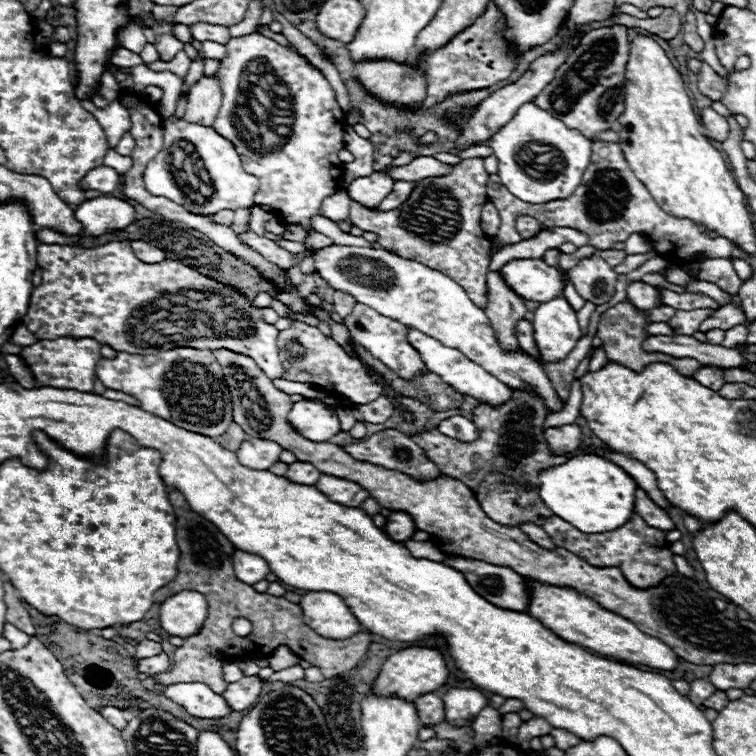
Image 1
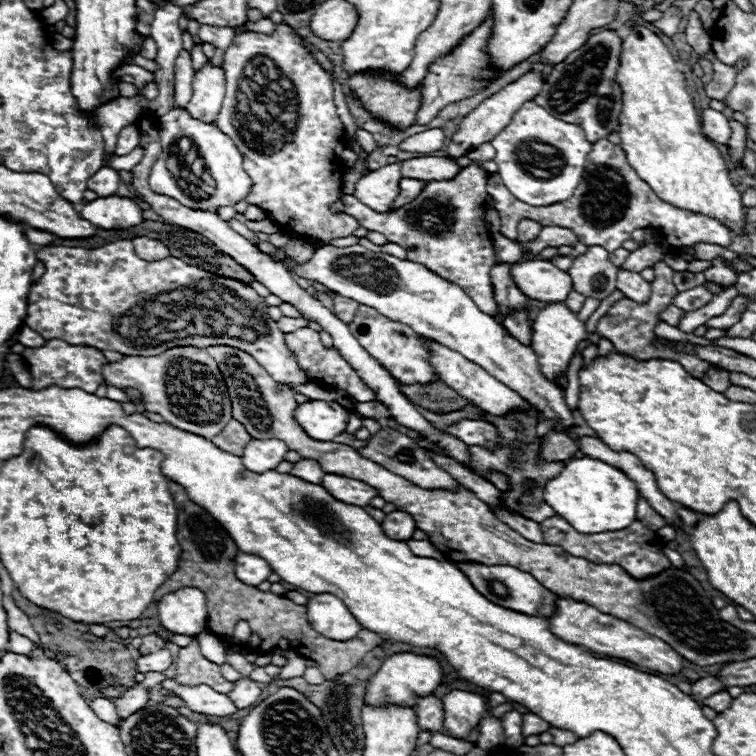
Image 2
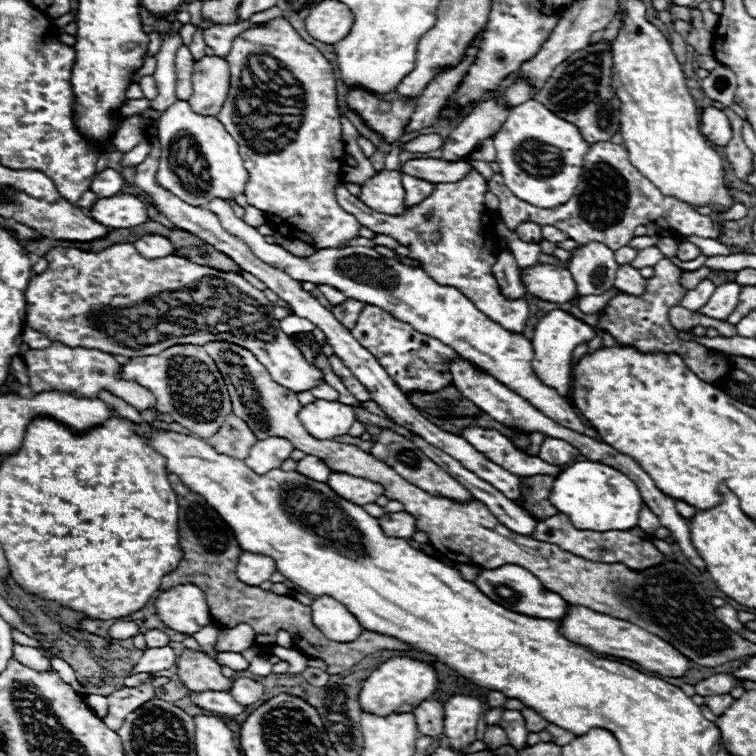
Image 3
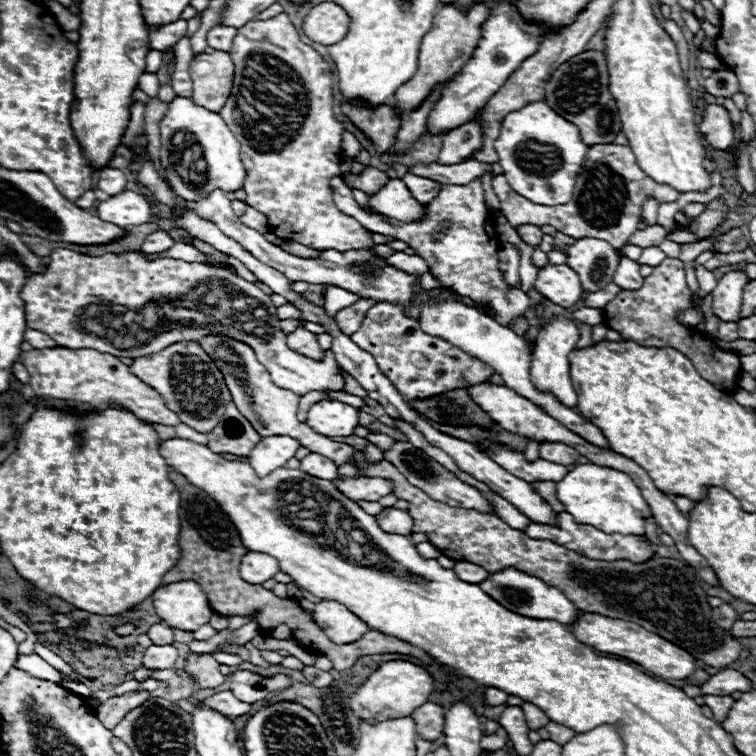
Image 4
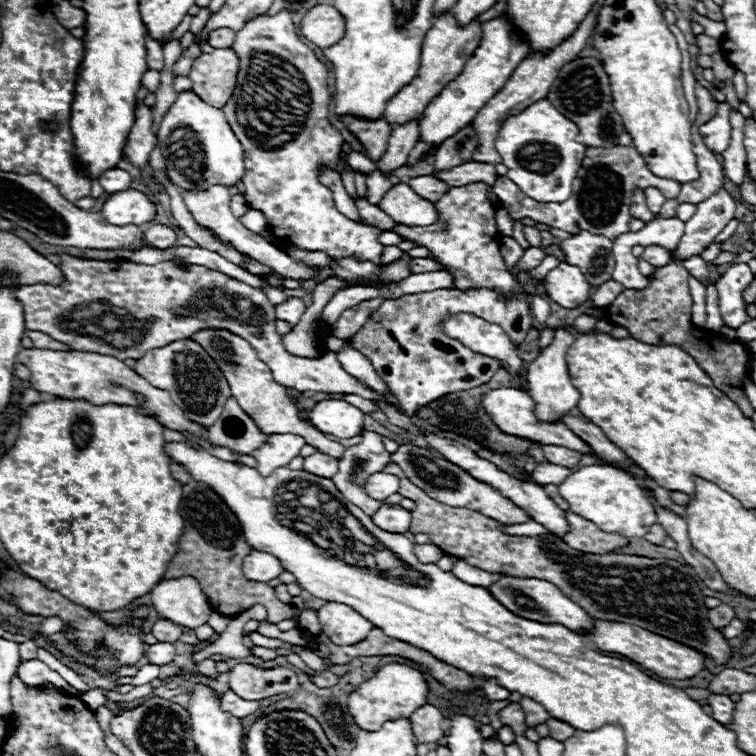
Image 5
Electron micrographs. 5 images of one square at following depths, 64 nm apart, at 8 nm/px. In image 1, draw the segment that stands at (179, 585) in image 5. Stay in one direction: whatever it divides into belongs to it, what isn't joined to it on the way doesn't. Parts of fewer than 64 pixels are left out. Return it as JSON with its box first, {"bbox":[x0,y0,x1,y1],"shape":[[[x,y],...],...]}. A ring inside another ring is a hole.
{"bbox":[160,590,208,638],"shape":[[[182,590],[160,604],[160,626],[168,636],[188,638],[200,632],[206,616],[208,602],[194,590]]]}

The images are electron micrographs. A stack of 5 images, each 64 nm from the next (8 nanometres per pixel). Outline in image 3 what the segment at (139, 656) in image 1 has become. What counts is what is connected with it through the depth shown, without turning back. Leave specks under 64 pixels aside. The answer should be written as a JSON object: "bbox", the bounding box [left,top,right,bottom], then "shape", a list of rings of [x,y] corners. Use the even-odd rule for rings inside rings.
{"bbox":[144,630,170,648],"shape":[[[148,630],[144,638],[146,638],[146,648],[162,648],[170,642],[162,630]]]}

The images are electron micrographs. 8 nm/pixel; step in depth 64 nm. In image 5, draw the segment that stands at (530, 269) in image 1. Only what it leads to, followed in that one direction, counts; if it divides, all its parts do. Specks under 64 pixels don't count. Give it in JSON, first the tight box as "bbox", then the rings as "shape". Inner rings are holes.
{"bbox":[542,262,590,308],"shape":[[[566,262],[550,270],[542,282],[548,296],[562,308],[576,308],[590,298],[590,286],[584,274]]]}

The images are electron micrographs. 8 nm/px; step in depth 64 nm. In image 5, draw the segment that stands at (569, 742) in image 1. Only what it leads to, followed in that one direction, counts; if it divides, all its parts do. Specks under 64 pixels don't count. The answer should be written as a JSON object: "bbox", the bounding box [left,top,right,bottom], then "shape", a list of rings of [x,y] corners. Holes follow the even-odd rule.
{"bbox":[546,718,574,742],"shape":[[[548,718],[548,720],[546,720],[546,726],[550,728],[550,736],[552,736],[554,740],[558,740],[558,742],[564,742],[564,740],[568,740],[568,738],[574,734],[574,728],[572,728],[570,724],[560,722],[560,720],[556,720],[556,718]]]}

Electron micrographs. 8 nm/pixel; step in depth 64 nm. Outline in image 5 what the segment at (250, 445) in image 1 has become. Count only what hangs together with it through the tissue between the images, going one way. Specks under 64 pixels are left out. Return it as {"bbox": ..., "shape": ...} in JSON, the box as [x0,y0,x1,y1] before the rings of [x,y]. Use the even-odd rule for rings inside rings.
{"bbox":[250,434,306,476],"shape":[[[272,434],[260,448],[252,450],[250,456],[258,464],[256,470],[262,476],[268,476],[276,468],[286,466],[292,458],[296,458],[304,444],[306,444],[304,438],[300,438],[296,434]]]}

